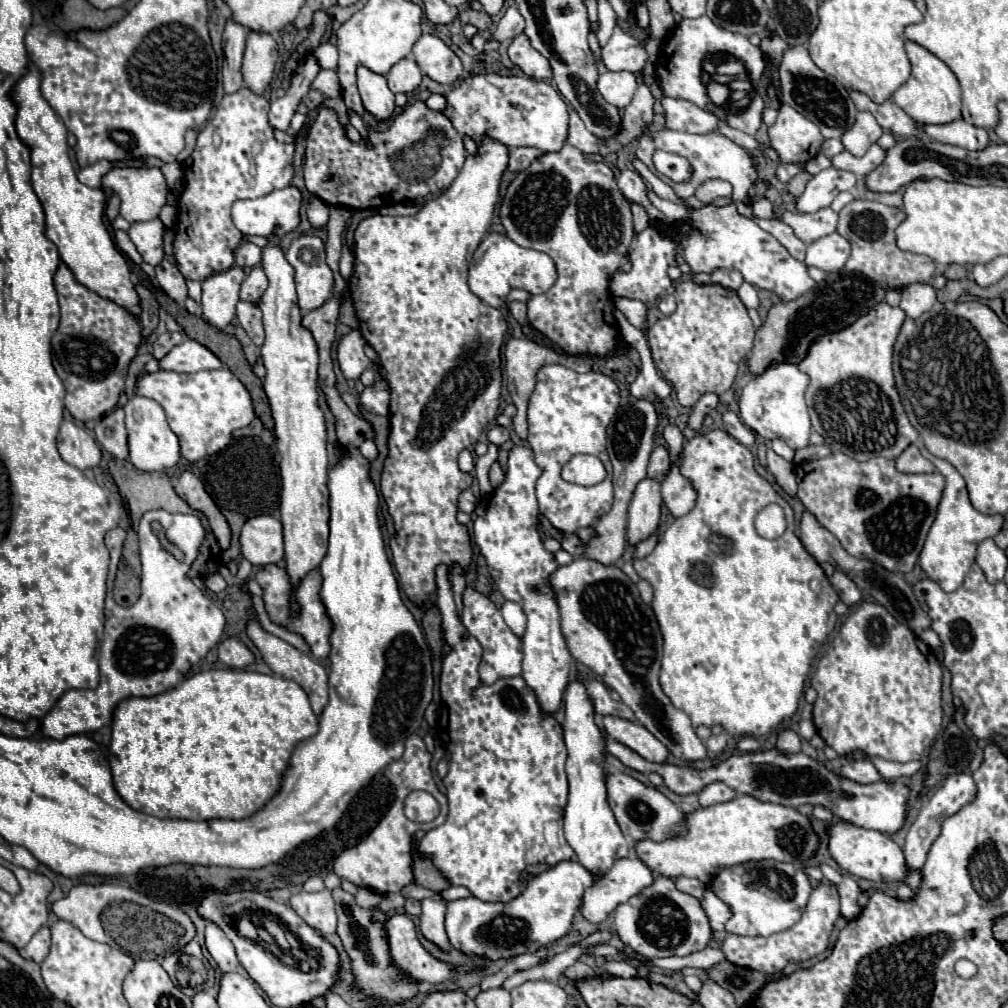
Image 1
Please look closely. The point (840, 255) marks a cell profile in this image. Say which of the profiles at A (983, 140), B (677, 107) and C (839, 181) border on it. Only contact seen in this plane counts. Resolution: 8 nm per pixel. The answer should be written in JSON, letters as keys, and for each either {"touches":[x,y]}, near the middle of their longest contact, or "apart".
{"A":"apart","B":"apart","C":"apart"}

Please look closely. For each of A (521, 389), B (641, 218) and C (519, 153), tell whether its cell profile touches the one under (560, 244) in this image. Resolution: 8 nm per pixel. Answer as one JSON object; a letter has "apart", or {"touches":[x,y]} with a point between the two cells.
{"A":{"touches":[566,352]},"B":{"touches":[632,220]},"C":{"touches":[530,164]}}

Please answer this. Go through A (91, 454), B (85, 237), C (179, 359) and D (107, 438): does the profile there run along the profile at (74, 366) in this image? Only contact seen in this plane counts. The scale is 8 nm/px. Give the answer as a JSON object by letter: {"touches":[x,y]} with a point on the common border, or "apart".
{"A":{"touches":[76,421]},"B":{"touches":[96,292]},"C":"apart","D":{"touches":[104,414]}}

